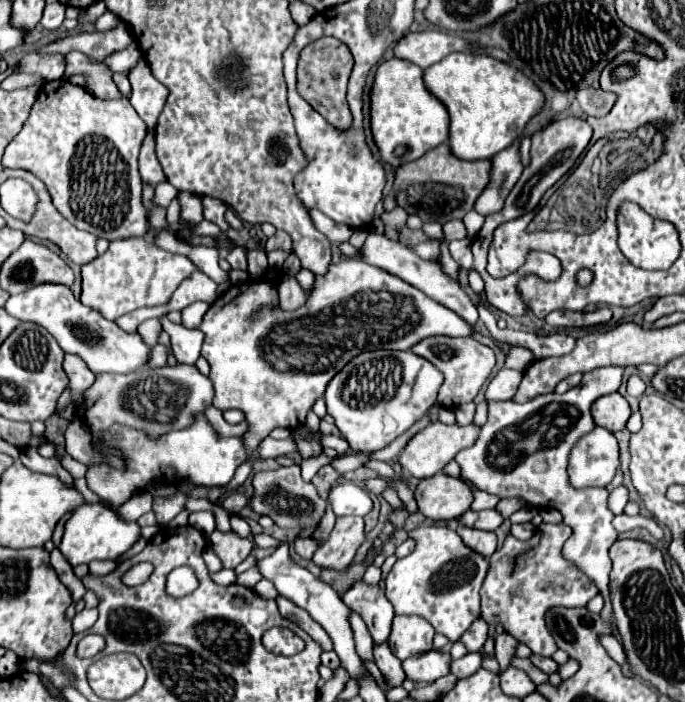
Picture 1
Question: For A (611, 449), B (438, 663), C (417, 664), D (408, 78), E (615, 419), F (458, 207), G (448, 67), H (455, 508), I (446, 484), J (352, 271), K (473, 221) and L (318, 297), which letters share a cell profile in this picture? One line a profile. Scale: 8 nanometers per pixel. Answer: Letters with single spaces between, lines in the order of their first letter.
A
B C
D
E
F
G
H I
J L
K

